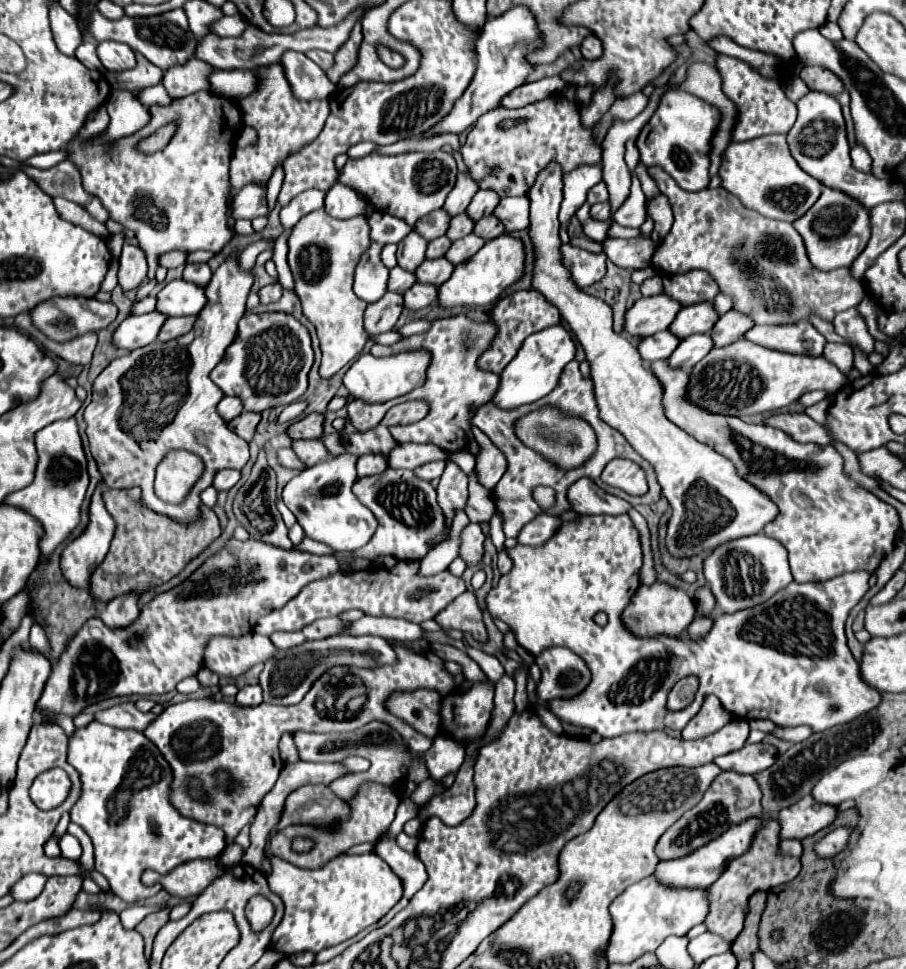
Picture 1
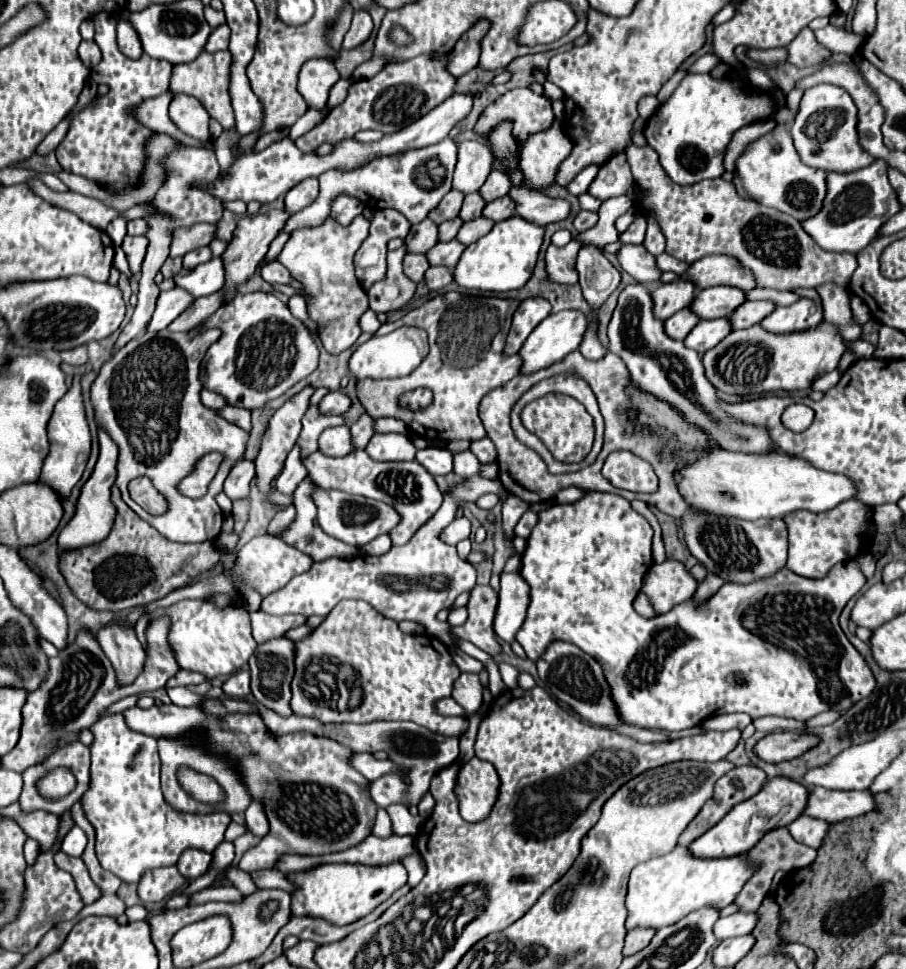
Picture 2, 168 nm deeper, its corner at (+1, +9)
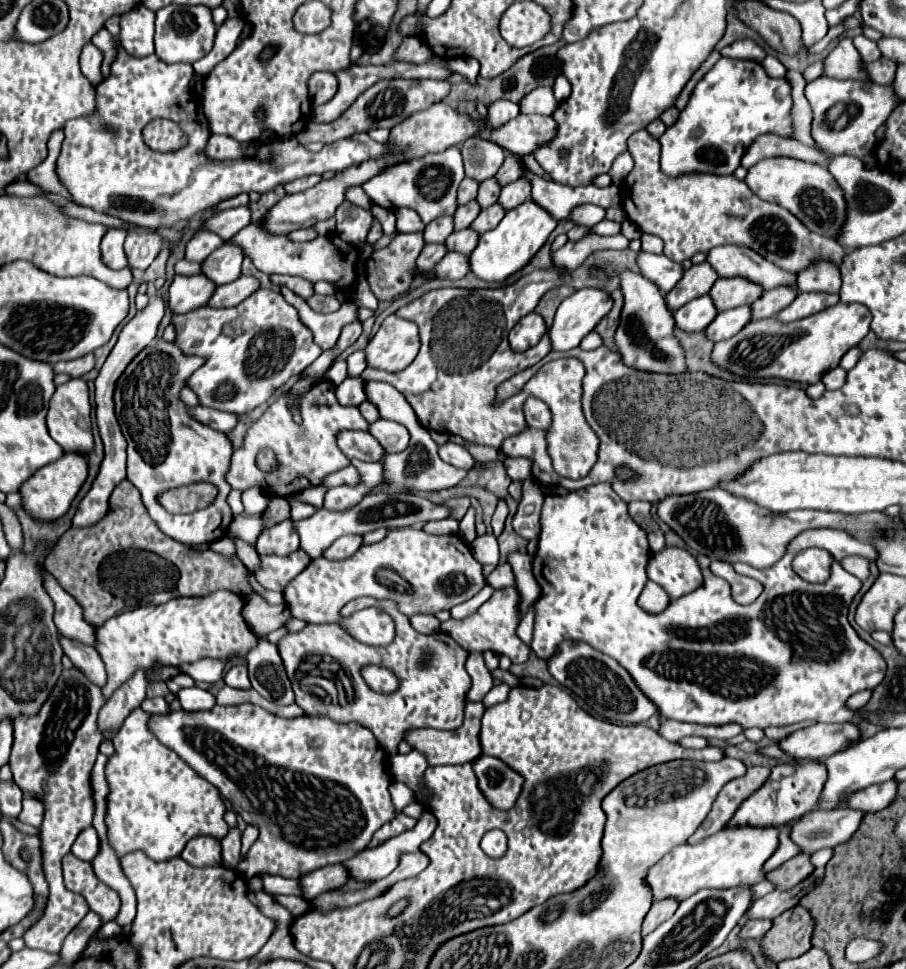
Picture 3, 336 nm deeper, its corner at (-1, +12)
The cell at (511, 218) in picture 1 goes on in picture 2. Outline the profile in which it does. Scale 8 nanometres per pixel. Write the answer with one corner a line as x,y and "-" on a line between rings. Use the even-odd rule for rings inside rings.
511,187
509,195
517,203
515,213
537,225
559,223
559,221
567,219
571,213
569,201
547,197
541,191
525,191
521,187

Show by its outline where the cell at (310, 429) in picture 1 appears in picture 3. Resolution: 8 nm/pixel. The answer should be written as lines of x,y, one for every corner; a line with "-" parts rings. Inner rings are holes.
345,378
337,388
335,396
339,404
343,406
359,406
365,400
365,390
363,390
363,380
359,378

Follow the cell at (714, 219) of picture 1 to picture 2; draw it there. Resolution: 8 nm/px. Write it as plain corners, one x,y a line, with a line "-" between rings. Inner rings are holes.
631,143
625,153
635,185
643,191
639,207
643,213
651,213
659,223
661,233
667,239
669,255
687,263
695,263
697,259
715,253
733,255
743,267
755,273
759,287
781,291
817,287
821,283
837,283
845,287
857,269
857,259
853,253
831,253
817,247
797,219
783,211
759,205
753,199
741,199
733,183
723,179
707,179
695,185
677,185
665,175
657,153
651,147
637,147

